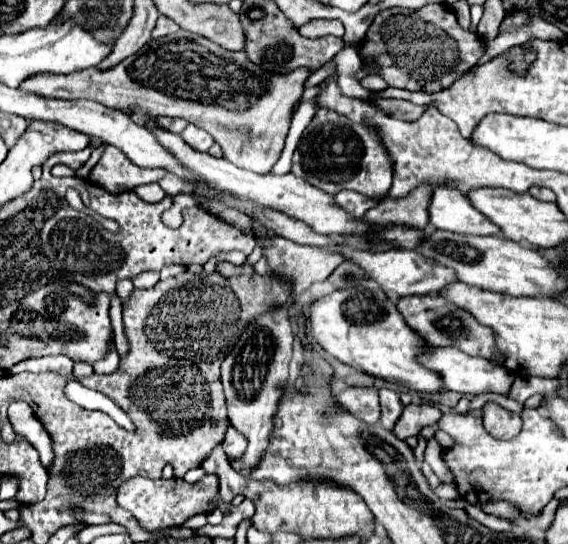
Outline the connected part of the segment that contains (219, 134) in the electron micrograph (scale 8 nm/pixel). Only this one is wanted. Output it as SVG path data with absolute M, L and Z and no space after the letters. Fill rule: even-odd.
M179 30L165 38L147 42L137 54L123 60L121 64L117 64L111 70L101 72L97 68L91 68L91 70L75 72L75 74L37 74L35 78L25 80L23 86L19 86L19 88L27 90L27 92L41 94L41 96L49 96L49 98L95 100L103 106L127 112L127 116L139 124L145 124L147 120L153 120L159 116L183 118L183 120L211 132L215 142L221 146L223 158L227 158L227 162L231 162L239 168L251 170L251 172L269 174L283 152L285 138L287 138L287 132L291 126L291 116L303 96L307 78L309 78L309 72L303 68L293 70L289 74L267 72L267 70L259 68L257 64L253 64L245 52L229 52L229 50L223 50L217 44L209 42L203 36ZM239 128L247 128L249 134L237 132Z

